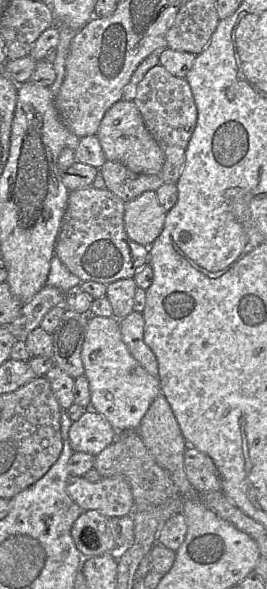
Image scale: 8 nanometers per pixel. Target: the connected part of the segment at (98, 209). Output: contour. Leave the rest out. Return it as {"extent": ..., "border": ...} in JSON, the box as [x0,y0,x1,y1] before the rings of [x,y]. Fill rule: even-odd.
{"extent":[54,185,149,285],"border":[[[91,185],[69,193],[54,253],[82,282],[109,285],[119,279],[133,278],[149,261],[149,246],[134,242],[125,232],[124,211],[125,203],[108,189]]]}

